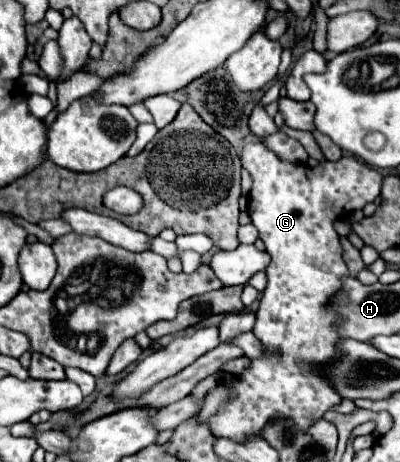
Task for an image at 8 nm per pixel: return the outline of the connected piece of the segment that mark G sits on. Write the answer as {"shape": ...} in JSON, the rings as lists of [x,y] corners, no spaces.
{"shape":[[[260,140],[244,147],[241,164],[254,178],[248,194],[248,214],[266,244],[266,252],[272,256],[266,268],[268,286],[262,294],[252,332],[268,350],[278,354],[252,360],[248,370],[228,382],[234,386],[236,398],[210,418],[210,430],[232,440],[260,434],[264,422],[272,416],[292,418],[306,430],[306,426],[342,400],[316,368],[304,364],[326,364],[336,356],[336,342],[342,340],[334,330],[336,314],[324,308],[340,290],[340,278],[348,276],[332,222],[374,202],[382,182],[378,170],[354,156],[306,168],[304,164],[288,164],[276,158]]]}

